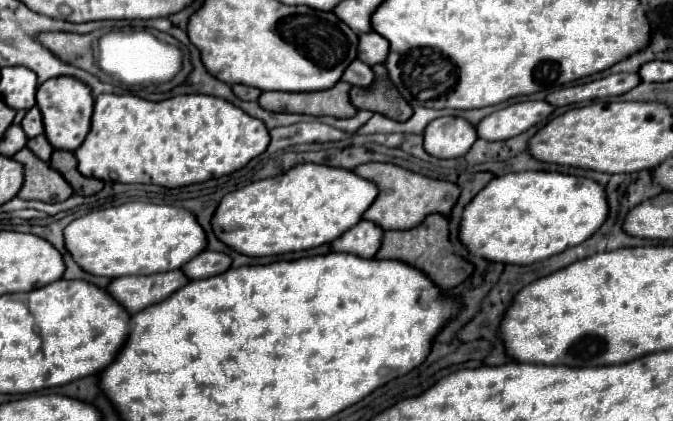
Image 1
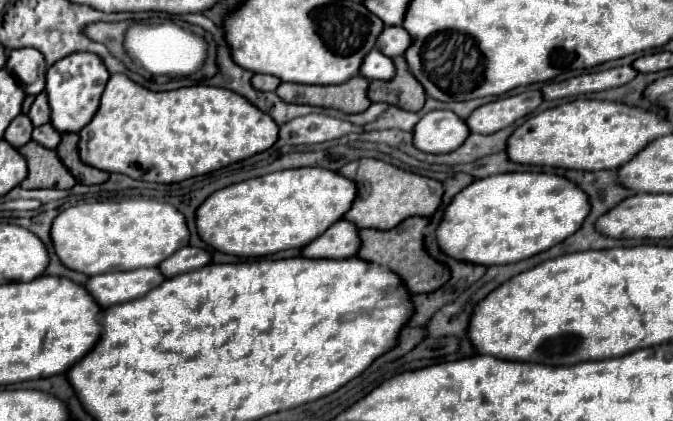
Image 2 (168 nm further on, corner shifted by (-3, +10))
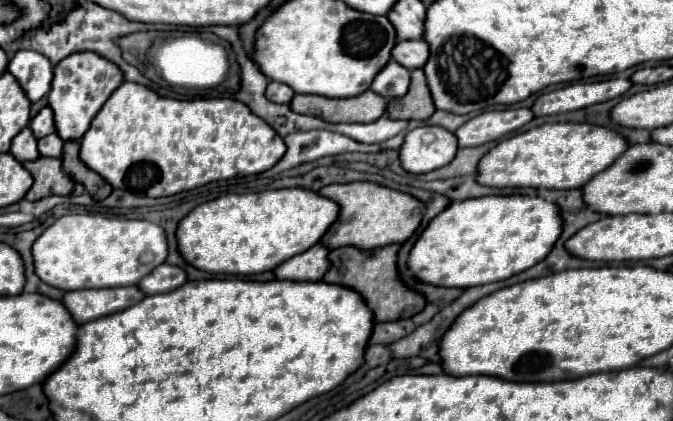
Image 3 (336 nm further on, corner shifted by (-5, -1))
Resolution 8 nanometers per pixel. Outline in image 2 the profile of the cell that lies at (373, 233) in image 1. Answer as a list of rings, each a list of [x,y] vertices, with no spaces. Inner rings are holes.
[[[348,220],[332,224],[322,236],[310,242],[302,256],[304,258],[350,258],[360,250],[360,228]]]

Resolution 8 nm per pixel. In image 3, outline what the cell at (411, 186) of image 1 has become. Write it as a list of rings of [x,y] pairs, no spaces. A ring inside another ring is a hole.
[[[368,181],[326,185],[318,191],[318,195],[332,199],[340,207],[338,219],[330,225],[330,229],[320,239],[320,243],[328,249],[352,245],[362,251],[372,251],[378,247],[404,243],[418,229],[424,213],[424,203],[414,199],[412,195],[406,195],[388,187],[380,187]]]

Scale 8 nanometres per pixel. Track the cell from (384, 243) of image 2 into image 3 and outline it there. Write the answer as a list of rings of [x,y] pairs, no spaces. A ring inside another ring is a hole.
[[[398,245],[380,247],[374,251],[358,251],[354,247],[334,249],[328,253],[330,269],[326,271],[326,275],[322,279],[324,279],[324,283],[342,285],[342,287],[356,291],[364,299],[366,307],[370,309],[374,323],[410,319],[424,309],[426,301],[422,295],[406,289],[400,283],[398,273],[396,273],[396,253],[398,253]]]

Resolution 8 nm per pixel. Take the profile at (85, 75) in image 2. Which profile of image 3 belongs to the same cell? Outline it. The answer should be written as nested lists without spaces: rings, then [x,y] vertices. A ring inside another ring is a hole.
[[[80,51],[62,59],[62,63],[54,67],[54,81],[48,93],[48,105],[54,111],[54,123],[58,121],[56,133],[60,135],[60,139],[64,141],[82,139],[94,115],[102,109],[112,91],[118,85],[122,85],[122,81],[124,81],[122,71],[112,61],[106,61],[102,55],[94,51]]]

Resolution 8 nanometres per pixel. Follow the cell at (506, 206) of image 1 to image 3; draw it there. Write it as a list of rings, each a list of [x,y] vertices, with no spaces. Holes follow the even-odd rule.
[[[488,195],[488,197],[478,197],[478,199],[456,201],[456,203],[450,203],[442,213],[438,213],[428,223],[428,227],[418,235],[414,247],[410,249],[408,267],[418,281],[436,285],[436,287],[468,289],[476,285],[504,281],[540,263],[550,253],[560,233],[562,233],[562,225],[558,223],[558,211],[554,211],[550,203],[538,197]]]

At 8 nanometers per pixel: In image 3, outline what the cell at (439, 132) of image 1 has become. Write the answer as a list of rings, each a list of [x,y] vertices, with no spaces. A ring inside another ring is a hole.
[[[416,127],[406,133],[400,153],[400,165],[404,171],[420,175],[444,167],[454,159],[458,151],[458,141],[454,133],[444,127]]]

